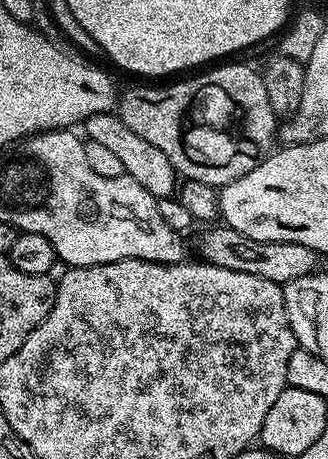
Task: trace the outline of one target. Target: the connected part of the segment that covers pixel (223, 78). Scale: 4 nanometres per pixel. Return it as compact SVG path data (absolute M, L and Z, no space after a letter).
M232 62L177 79L180 80L177 84L168 84L165 88L132 88L125 96L123 93L119 97L121 122L134 134L146 138L146 142L158 146L184 180L206 182L213 186L229 184L242 178L242 174L250 174L250 170L254 170L254 166L269 155L277 143L278 118L274 110L270 110L270 97L266 94L263 75L248 64L228 63Z

